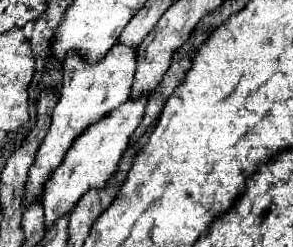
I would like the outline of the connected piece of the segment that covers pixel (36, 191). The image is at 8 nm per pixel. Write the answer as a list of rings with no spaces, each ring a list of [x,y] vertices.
[[[115,43],[105,53],[105,57],[101,57],[101,61],[97,63],[89,63],[79,51],[69,51],[69,55],[63,61],[63,87],[59,89],[59,101],[53,111],[53,123],[37,151],[37,159],[27,177],[25,205],[41,195],[45,181],[55,171],[55,167],[63,161],[73,139],[81,135],[85,127],[89,127],[91,123],[95,123],[97,119],[113,111],[131,95],[135,67],[137,67],[137,49],[127,47],[123,43]]]

